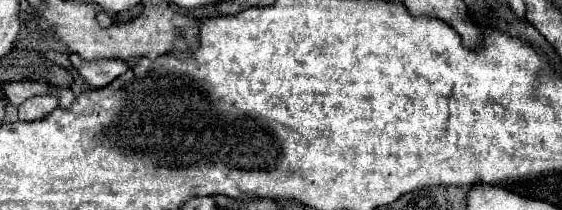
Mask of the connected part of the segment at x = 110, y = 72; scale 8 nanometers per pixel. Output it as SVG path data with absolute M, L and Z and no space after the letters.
M70 54L72 66L80 72L84 82L92 88L104 88L120 74L128 70L128 62L120 58L98 58L98 60L84 60L78 54Z

